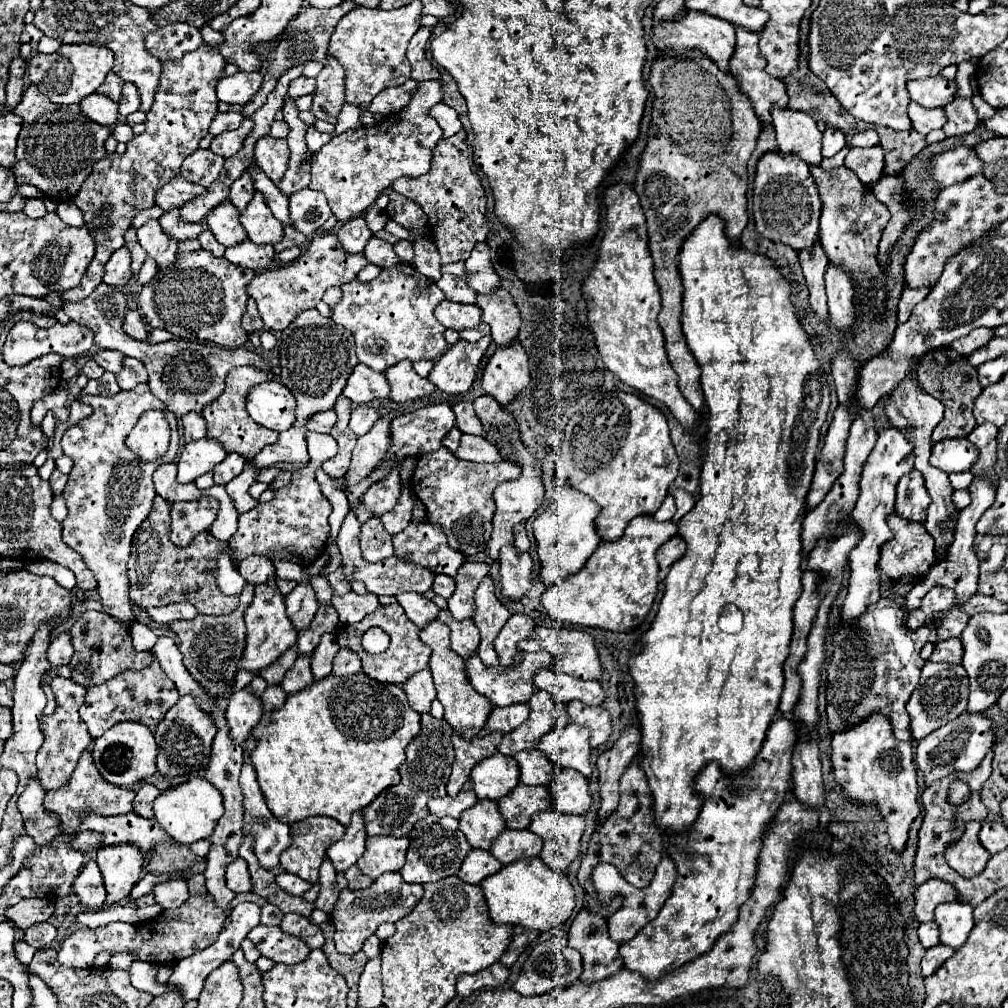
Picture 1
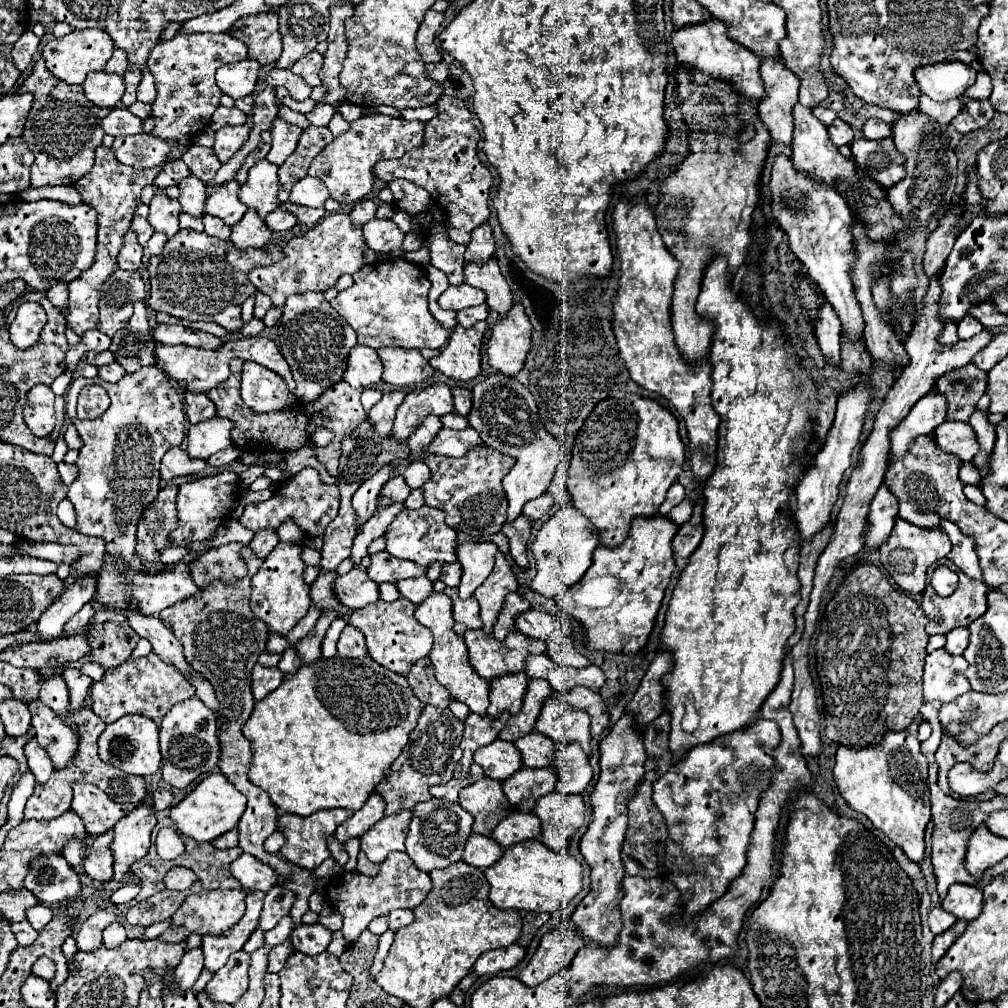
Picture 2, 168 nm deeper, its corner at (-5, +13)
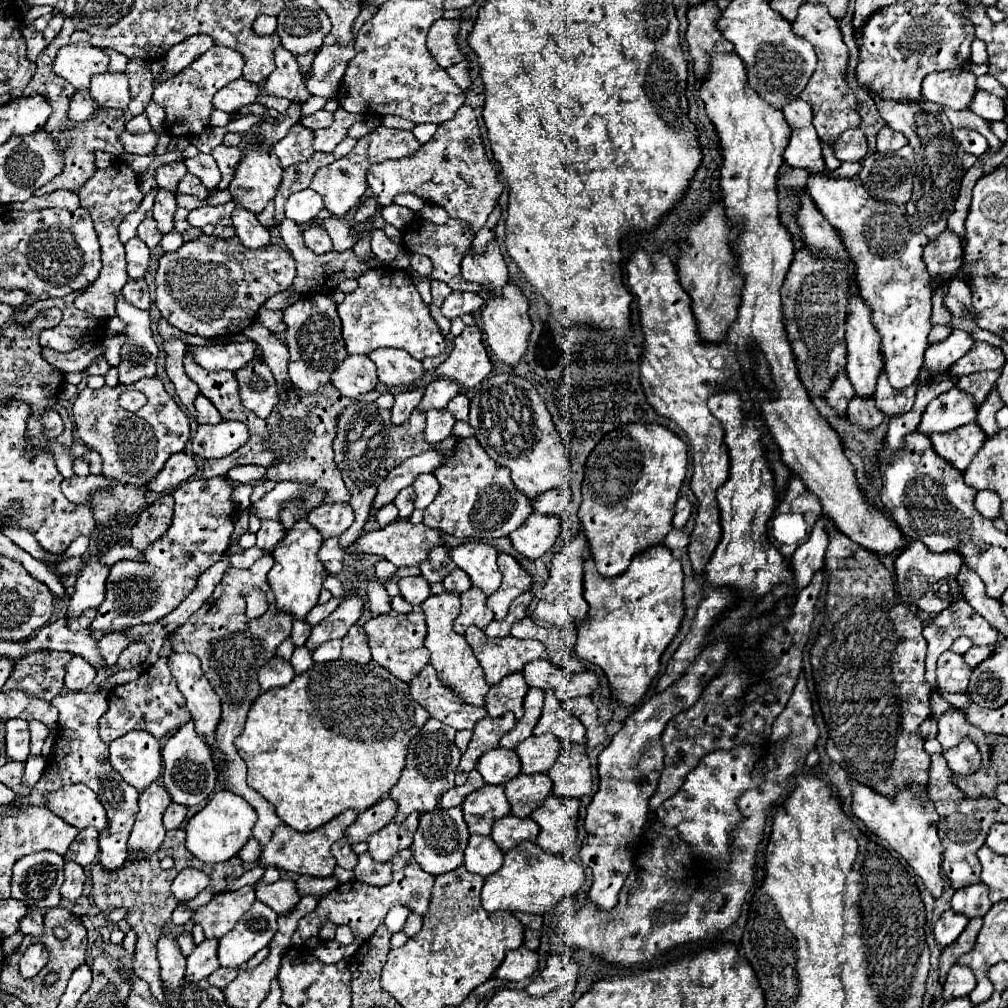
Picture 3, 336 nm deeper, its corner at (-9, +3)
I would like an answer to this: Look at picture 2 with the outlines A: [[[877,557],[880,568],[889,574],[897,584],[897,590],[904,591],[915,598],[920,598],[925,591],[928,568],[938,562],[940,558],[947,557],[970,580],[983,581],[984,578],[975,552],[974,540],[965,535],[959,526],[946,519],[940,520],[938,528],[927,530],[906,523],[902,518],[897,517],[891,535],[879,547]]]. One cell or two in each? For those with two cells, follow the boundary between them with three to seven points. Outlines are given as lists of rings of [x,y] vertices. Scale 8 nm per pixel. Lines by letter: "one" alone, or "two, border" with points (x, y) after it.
A: two, border (938, 527), (947, 535), (951, 544), (947, 556)

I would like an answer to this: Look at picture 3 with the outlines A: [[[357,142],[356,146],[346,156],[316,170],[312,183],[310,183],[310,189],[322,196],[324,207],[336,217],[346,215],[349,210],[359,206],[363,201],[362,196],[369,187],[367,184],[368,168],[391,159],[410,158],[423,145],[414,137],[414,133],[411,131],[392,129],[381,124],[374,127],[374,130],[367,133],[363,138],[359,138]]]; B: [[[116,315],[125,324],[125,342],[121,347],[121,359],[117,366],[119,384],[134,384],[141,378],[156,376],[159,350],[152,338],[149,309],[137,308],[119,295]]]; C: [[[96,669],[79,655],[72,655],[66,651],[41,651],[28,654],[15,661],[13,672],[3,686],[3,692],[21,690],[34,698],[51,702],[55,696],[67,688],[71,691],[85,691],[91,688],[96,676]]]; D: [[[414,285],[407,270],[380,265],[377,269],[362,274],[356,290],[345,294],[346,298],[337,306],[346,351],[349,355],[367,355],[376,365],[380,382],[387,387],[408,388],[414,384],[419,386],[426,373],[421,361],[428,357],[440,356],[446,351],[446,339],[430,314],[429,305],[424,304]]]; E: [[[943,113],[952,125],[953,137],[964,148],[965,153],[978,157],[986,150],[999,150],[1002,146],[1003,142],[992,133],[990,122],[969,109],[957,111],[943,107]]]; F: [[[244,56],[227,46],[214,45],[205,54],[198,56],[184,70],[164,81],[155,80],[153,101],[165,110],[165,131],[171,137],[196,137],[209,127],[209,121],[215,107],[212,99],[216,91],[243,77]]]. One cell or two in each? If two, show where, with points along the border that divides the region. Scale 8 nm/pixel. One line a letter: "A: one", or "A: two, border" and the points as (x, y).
A: one
B: one
C: two, border (73, 655), (64, 668), (63, 682), (66, 687)
D: two, border (367, 355), (374, 349), (390, 346), (405, 349), (411, 355), (421, 360)
E: two, border (953, 129), (974, 129), (985, 139), (989, 148)
F: one

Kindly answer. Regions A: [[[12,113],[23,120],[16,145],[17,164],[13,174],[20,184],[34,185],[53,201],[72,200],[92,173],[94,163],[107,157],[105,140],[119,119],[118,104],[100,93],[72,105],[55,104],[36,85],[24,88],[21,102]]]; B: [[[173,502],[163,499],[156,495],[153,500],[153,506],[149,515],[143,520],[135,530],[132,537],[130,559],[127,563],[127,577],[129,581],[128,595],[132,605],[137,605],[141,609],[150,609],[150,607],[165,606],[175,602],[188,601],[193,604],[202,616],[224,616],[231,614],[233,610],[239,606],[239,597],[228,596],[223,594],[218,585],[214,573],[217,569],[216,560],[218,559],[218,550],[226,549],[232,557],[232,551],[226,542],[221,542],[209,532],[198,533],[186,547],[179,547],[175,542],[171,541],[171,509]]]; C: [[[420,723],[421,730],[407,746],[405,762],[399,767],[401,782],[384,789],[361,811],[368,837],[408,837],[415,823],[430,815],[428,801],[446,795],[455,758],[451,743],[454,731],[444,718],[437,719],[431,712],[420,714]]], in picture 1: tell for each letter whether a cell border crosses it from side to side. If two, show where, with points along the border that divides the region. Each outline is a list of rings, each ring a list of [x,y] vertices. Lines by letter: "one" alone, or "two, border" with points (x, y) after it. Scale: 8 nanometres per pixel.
A: two, border (79, 104), (80, 110), (88, 118), (111, 128)
B: one
C: one

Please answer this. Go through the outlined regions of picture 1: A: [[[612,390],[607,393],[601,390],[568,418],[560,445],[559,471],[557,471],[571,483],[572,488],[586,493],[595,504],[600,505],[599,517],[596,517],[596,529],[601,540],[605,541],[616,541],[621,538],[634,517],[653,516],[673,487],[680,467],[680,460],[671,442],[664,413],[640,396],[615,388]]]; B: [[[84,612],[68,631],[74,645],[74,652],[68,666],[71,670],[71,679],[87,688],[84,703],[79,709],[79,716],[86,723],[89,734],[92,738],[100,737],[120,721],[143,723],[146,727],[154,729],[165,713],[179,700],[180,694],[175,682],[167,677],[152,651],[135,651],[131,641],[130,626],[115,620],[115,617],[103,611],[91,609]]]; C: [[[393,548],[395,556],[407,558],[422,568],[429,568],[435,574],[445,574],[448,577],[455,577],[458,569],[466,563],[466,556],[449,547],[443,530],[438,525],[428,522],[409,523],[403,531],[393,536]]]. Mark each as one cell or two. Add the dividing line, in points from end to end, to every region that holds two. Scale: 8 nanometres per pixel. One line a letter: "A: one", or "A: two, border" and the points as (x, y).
A: one
B: two, border (154, 658), (144, 668), (124, 670), (100, 684), (87, 688)
C: one

